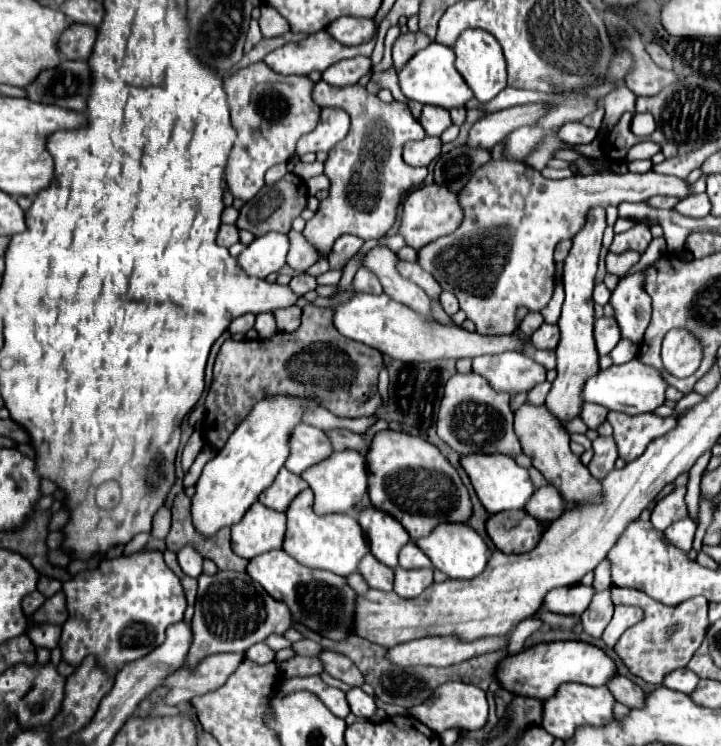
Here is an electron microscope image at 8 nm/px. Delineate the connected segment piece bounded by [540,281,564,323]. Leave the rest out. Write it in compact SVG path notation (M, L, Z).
M557 281L555 283L554 297L552 297L552 301L544 307L544 311L540 311L540 313L542 313L542 317L544 317L544 321L548 321L548 323L556 323L556 321L558 321L558 317L560 317L563 302L564 288L562 283Z

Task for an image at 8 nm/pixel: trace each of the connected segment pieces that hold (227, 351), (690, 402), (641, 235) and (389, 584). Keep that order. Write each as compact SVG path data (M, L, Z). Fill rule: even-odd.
M308 303L304 307L302 325L292 333L278 331L270 339L242 339L242 341L226 339L224 341L214 363L214 381L206 397L208 411L204 419L204 427L206 427L204 437L208 439L210 445L214 445L216 449L222 449L228 437L232 435L232 431L238 427L238 423L242 423L248 417L254 403L262 401L266 395L308 397L318 401L324 409L328 409L336 417L352 419L352 417L370 417L376 413L376 409L382 405L382 399L378 395L378 373L384 367L382 353L340 335L332 323L332 317L334 317L332 309L324 309Z
M692 392L688 395L685 395L684 397L682 397L680 401L677 402L676 407L674 407L673 409L674 416L677 416L682 411L684 411L684 409L694 406L695 404L702 401L703 399L704 397L696 392Z
M636 225L634 229L626 231L626 233L618 233L614 235L614 241L610 245L610 251L612 253L624 253L628 249L634 249L634 251L644 251L650 243L652 235L650 235L650 229L644 229L642 225Z
M372 553L364 555L364 559L360 561L360 567L358 567L358 573L364 577L364 581L372 589L392 591L392 587L394 587L394 571L390 567L386 567L384 563L378 563L378 559Z

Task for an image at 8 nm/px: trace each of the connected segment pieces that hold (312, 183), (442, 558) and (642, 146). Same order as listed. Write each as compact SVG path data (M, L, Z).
M318 175L318 177L308 179L308 181L306 181L306 185L308 185L308 193L310 193L310 195L314 195L314 193L316 193L316 191L320 191L320 189L328 189L328 187L330 187L330 181L328 181L328 177L326 177L326 175Z
M440 523L430 535L416 539L416 545L428 555L432 565L450 579L472 579L480 575L488 563L488 547L468 523Z
M642 141L638 145L634 145L628 155L626 161L636 161L636 159L650 159L654 153L658 153L658 149L648 149L648 141Z

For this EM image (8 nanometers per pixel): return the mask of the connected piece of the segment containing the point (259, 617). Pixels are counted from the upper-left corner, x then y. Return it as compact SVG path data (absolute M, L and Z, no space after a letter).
M218 571L198 577L198 599L192 617L194 641L188 653L188 667L194 669L204 657L216 653L246 653L268 635L284 635L294 625L286 603L274 601L248 573Z

